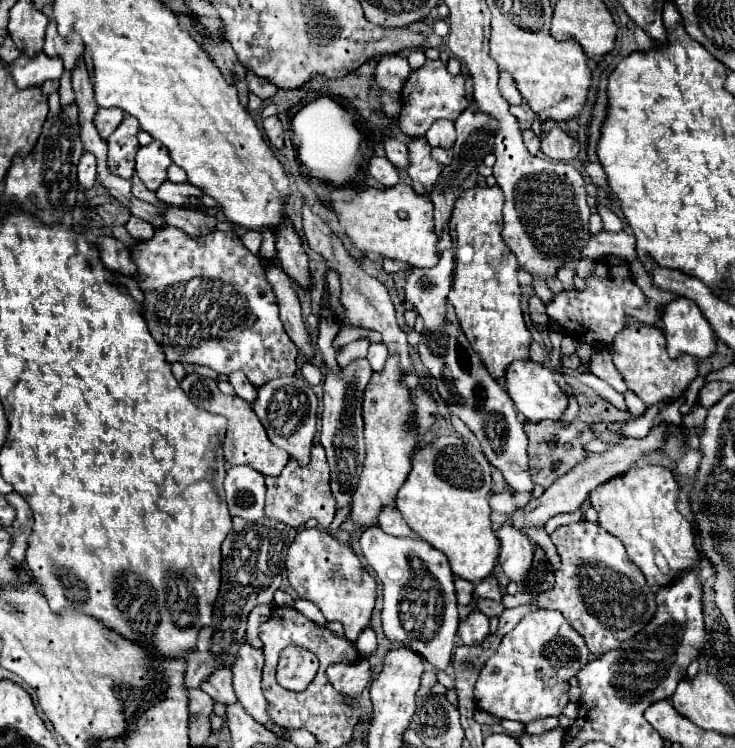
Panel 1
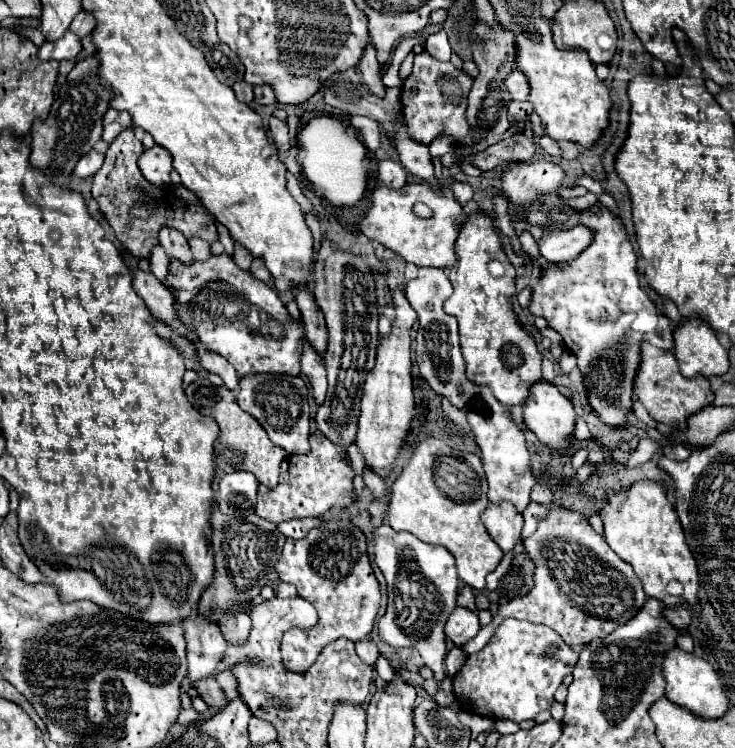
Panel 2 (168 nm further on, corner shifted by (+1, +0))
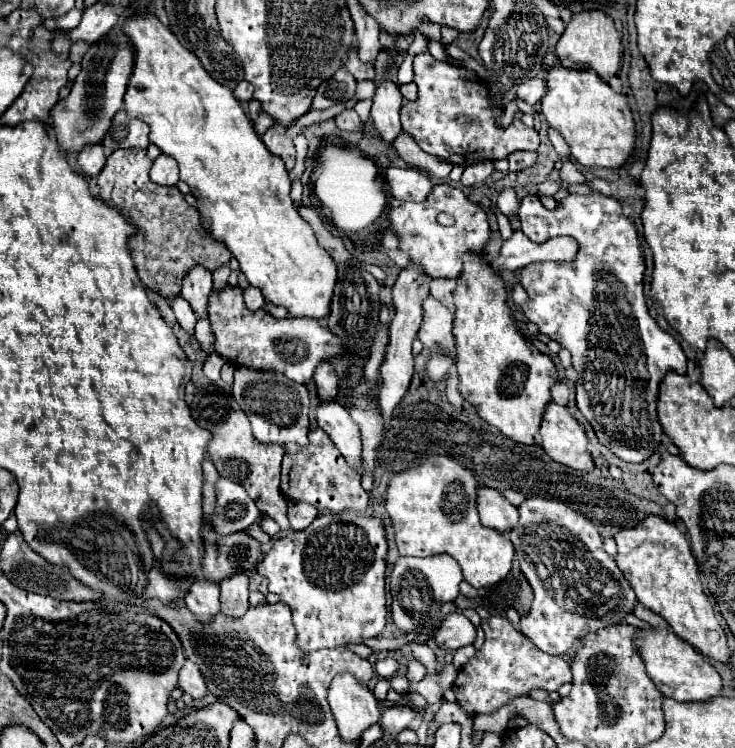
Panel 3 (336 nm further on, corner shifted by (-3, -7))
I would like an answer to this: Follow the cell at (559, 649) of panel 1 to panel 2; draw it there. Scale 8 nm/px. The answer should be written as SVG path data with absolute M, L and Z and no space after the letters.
M507 618L495 632L495 636L489 640L489 644L477 652L471 654L461 668L461 672L453 678L453 692L461 706L461 710L487 716L493 720L513 720L523 722L535 718L539 712L549 710L551 704L555 704L555 690L561 686L563 678L573 672L575 664L579 660L579 654L565 642L553 628L545 624L533 624L517 618Z

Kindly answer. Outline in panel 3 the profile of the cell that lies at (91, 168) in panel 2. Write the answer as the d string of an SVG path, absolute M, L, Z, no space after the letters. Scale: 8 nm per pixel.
M101 143L97 145L87 145L85 151L79 153L79 167L85 175L93 177L99 175L101 169L105 167L105 155L103 155L103 147Z

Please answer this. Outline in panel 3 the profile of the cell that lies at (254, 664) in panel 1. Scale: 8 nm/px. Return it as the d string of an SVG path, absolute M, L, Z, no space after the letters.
M231 575L221 581L221 611L225 615L243 615L249 607L249 577L247 575Z

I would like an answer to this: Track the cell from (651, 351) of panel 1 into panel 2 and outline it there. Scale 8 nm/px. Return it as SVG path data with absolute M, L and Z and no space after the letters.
M647 342L641 344L641 364L633 380L633 392L637 400L647 408L653 420L663 422L667 426L685 426L685 420L691 414L699 412L705 404L713 402L713 392L705 382L709 380L705 380L703 376L693 376L693 378L681 376L673 352L655 348L653 344Z

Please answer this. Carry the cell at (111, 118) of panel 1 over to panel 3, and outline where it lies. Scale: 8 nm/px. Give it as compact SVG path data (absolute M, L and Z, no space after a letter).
M123 109L117 111L111 129L105 135L103 141L109 149L129 149L129 147L141 147L147 149L149 145L149 125L141 119L129 117Z

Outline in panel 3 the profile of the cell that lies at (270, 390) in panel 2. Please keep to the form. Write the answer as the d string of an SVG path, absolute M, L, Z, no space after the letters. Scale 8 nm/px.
M249 367L235 369L233 397L247 415L253 435L261 443L297 443L305 445L309 433L309 393L305 385L293 383L275 371L259 371Z

